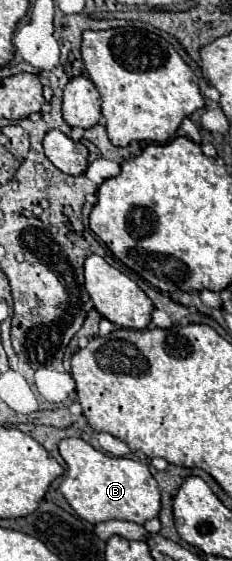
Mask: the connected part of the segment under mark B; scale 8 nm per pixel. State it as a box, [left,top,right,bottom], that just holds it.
[59,438,159,524]

